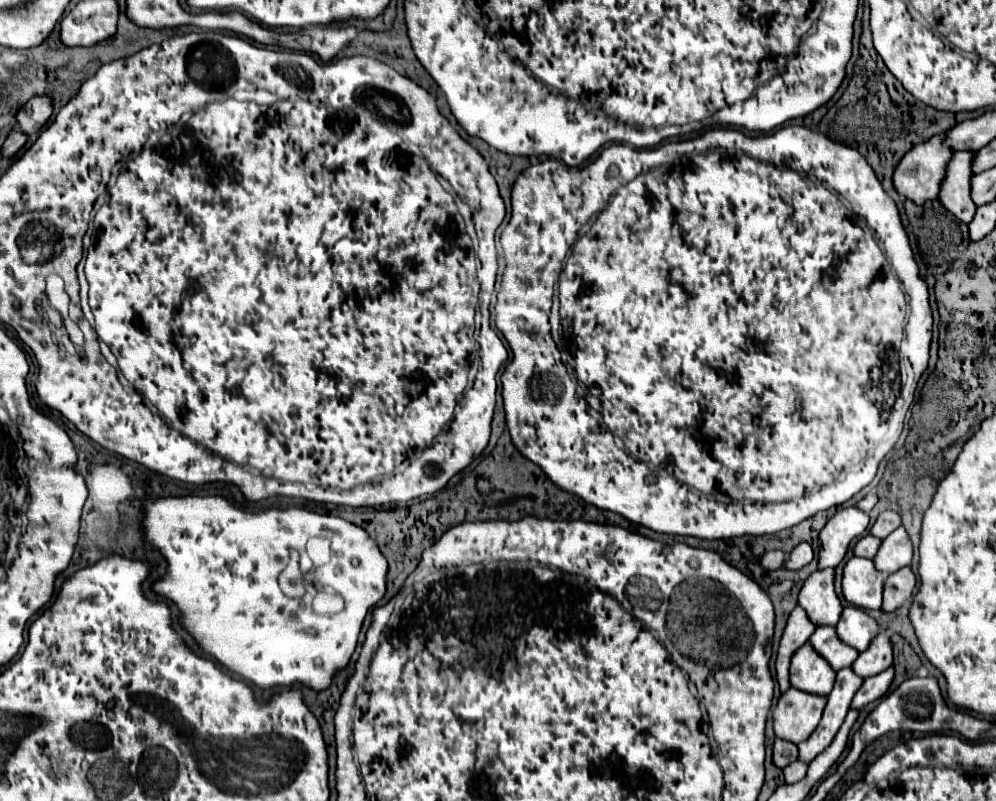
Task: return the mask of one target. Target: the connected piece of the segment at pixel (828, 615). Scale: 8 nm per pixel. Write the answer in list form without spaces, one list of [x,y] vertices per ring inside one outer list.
[[[815,570],[805,580],[799,592],[799,604],[805,608],[805,612],[817,626],[835,626],[843,612],[841,598],[835,592],[835,570]]]

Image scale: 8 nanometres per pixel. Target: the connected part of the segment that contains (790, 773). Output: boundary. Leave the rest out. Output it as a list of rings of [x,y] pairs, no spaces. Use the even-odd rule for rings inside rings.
[[[795,760],[795,762],[791,762],[787,768],[783,768],[783,774],[785,774],[785,782],[787,784],[793,784],[793,782],[797,782],[797,780],[801,780],[801,778],[805,778],[805,774],[807,774],[807,764],[805,762],[801,762],[801,760]]]

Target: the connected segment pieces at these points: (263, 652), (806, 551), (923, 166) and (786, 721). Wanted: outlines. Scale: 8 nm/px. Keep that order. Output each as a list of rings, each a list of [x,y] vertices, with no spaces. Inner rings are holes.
[[[221,496],[159,498],[143,504],[147,542],[157,546],[169,564],[167,576],[153,588],[177,604],[183,614],[183,626],[215,660],[259,688],[291,686],[301,682],[313,690],[323,690],[331,684],[333,672],[347,666],[367,610],[385,594],[387,560],[363,528],[343,518],[321,516],[303,506],[292,506],[287,510],[271,508],[251,514],[229,504]],[[321,534],[333,534],[333,564],[315,566],[311,562],[311,568],[303,570],[303,546],[309,538]],[[289,550],[297,550],[301,554],[301,572],[313,572],[313,582],[307,582],[307,592],[301,598],[285,596],[277,582],[279,574],[287,566]],[[321,586],[335,588],[335,592],[343,598],[343,610],[339,614],[315,616],[311,612],[311,594],[315,594]]]
[[[801,542],[801,544],[789,554],[789,558],[787,558],[787,562],[785,562],[785,568],[789,568],[789,570],[799,570],[799,568],[807,566],[811,560],[813,560],[813,548],[811,548],[811,544],[809,544],[809,542]]]
[[[945,132],[939,134],[939,136],[933,136],[929,142],[923,142],[921,146],[915,146],[909,154],[905,154],[905,158],[899,162],[899,166],[893,174],[893,182],[895,182],[897,192],[911,198],[915,204],[923,204],[927,200],[937,198],[953,154],[955,154],[955,150],[947,144]]]
[[[789,688],[781,694],[777,708],[773,710],[775,736],[795,744],[807,740],[817,728],[825,704],[827,696],[805,694],[797,688]]]

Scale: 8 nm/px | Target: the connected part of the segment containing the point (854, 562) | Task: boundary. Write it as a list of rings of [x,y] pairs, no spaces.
[[[853,556],[843,568],[843,596],[865,610],[881,610],[887,574],[879,572],[869,558]]]

